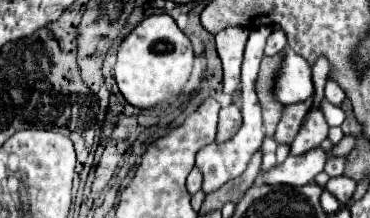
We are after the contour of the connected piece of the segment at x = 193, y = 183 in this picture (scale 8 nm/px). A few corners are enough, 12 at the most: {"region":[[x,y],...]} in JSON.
{"region":[[194,166],[187,177],[186,188],[190,195],[202,188],[203,177]]}

